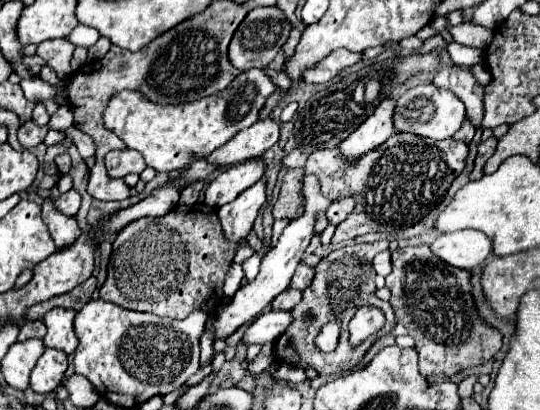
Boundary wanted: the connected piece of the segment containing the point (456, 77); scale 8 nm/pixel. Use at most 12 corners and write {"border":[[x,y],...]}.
{"border":[[443,68],[435,86],[451,90],[467,108],[467,120],[483,120],[483,86],[471,72]]}

